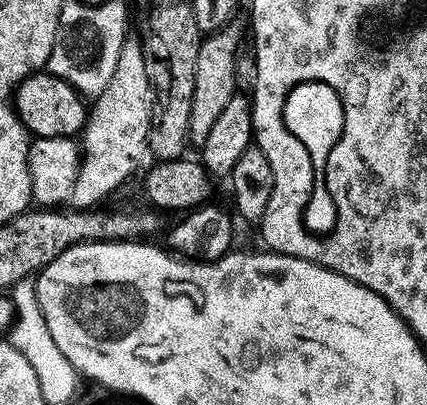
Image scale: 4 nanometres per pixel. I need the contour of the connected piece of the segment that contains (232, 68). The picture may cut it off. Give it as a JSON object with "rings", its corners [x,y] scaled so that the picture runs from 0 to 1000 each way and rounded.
{"rings":[[[543,49],[518,74],[478,86],[466,138],[457,138],[457,227],[443,289],[443,351],[454,363],[468,365],[478,356],[504,296],[532,262],[532,247],[548,237],[555,131],[564,123],[564,64],[557,54]]]}

